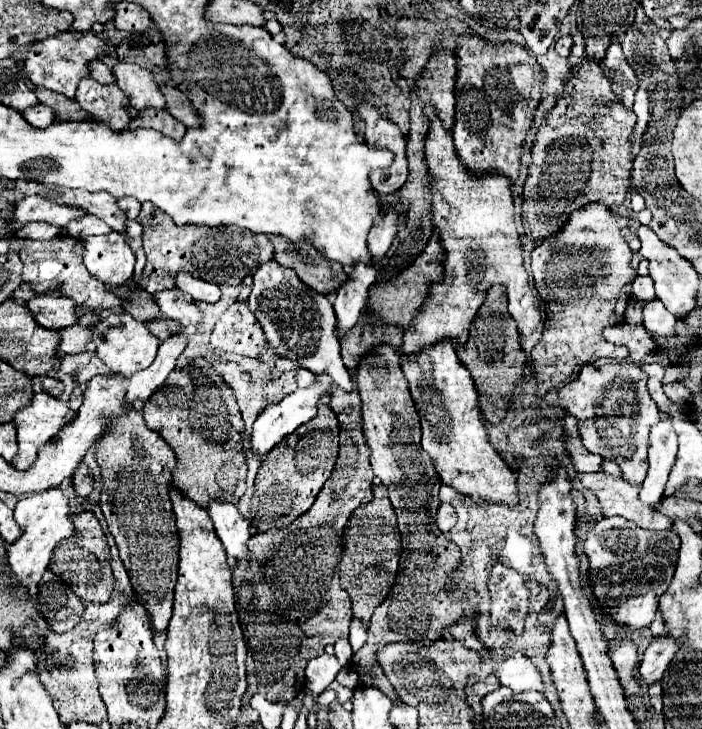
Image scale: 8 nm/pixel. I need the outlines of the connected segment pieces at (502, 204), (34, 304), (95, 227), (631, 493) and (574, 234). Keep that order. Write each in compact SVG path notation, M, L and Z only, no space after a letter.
M431 106L425 108L425 116L433 120L433 126L425 142L425 158L429 164L429 172L435 178L431 184L433 224L437 226L441 242L447 252L445 260L447 278L441 284L433 284L433 290L425 306L421 308L419 316L413 322L413 330L405 332L399 350L403 356L415 356L423 348L439 344L443 340L451 340L453 344L463 346L469 336L469 326L477 310L485 302L487 290L493 284L501 284L507 288L509 314L517 322L521 338L527 338L541 322L539 314L541 300L529 285L528 274L523 266L523 248L513 216L511 184L505 176L499 174L491 176L469 174L455 156L451 132L447 132L441 126Z
M37 296L27 302L27 308L33 312L33 318L39 326L51 330L63 330L67 326L77 324L77 304L71 298L51 298L51 296Z
M87 214L83 220L67 224L65 228L61 228L65 234L75 236L75 238L87 238L87 236L95 236L95 234L109 234L111 228L97 216Z
M605 460L603 462L603 472L595 472L595 474L579 474L583 486L587 486L601 502L601 510L603 510L603 516L623 516L631 522L635 522L637 526L641 528L647 528L647 530L669 530L673 524L667 516L663 516L655 506L651 504L643 504L639 500L639 490L641 490L641 484L633 486L629 484L625 478L621 478L621 470L619 466L615 466L613 462Z
M591 202L571 212L569 220L557 234L535 246L531 254L531 270L547 314L543 336L531 350L539 394L559 388L585 364L593 364L600 358L623 360L629 356L626 347L607 344L601 336L603 328L619 322L615 304L621 290L637 276L637 270L631 266L633 252L621 234L621 228L627 224L627 216L613 212L605 204Z

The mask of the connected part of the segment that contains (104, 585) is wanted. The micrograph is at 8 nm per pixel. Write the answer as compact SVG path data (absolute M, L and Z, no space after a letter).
M93 512L73 514L71 520L75 524L75 536L69 536L67 540L63 540L63 544L59 544L55 548L55 552L51 554L49 568L51 568L51 572L55 572L61 580L65 580L71 586L71 590L81 598L83 604L87 604L87 602L105 604L111 600L115 578L113 578L113 570L111 570L109 546L107 546L105 534L101 530L101 524Z

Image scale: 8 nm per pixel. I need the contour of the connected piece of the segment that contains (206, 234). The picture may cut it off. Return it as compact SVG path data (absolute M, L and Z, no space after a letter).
M153 204L141 206L137 222L143 226L143 248L147 254L147 264L139 286L151 294L175 288L175 276L183 270L213 284L229 284L233 278L239 282L243 276L253 276L257 268L273 258L273 244L267 236L259 236L235 226L179 226Z

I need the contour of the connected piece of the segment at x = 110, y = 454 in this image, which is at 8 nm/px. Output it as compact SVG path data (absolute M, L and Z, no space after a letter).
M131 406L129 416L119 420L119 424L111 424L97 442L97 462L103 474L99 506L107 528L119 546L121 562L131 578L133 590L145 600L153 628L161 632L171 618L179 564L179 532L169 498L177 458L169 444L145 426L143 416Z

